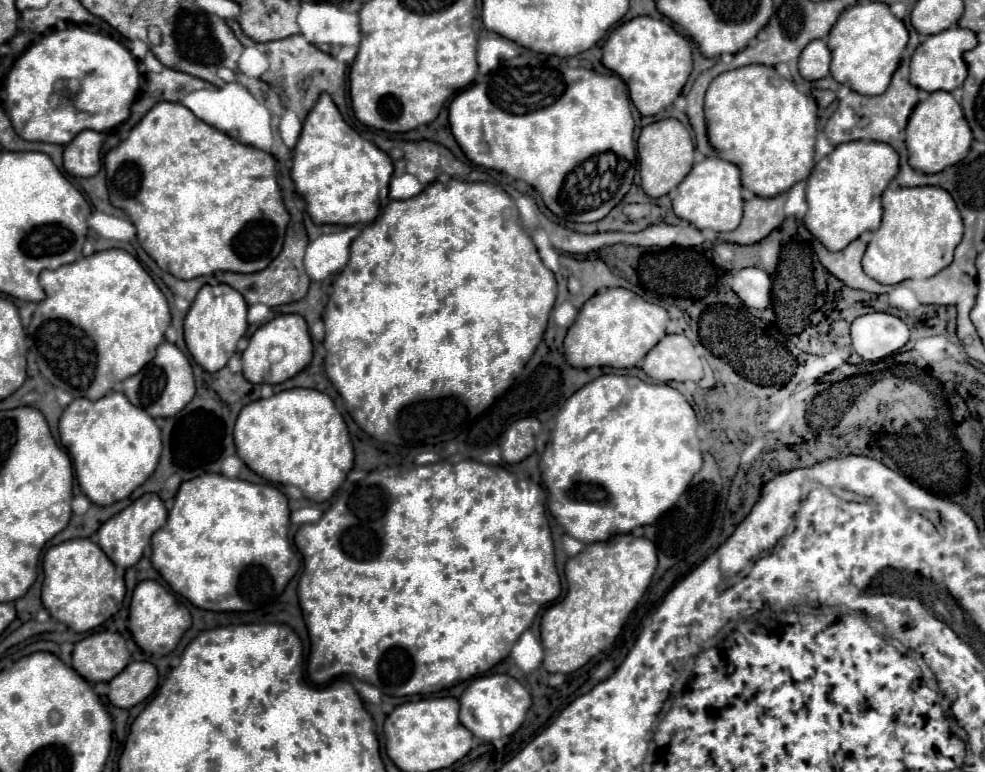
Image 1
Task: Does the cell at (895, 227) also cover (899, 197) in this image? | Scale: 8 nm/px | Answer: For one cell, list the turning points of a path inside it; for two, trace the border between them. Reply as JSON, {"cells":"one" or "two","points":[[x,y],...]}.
{"cells":"one","points":[[890,211]]}

